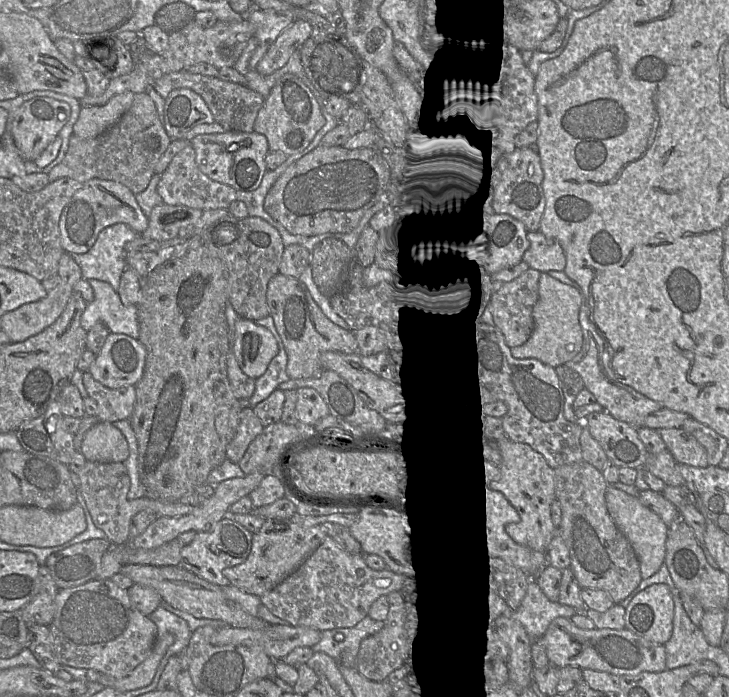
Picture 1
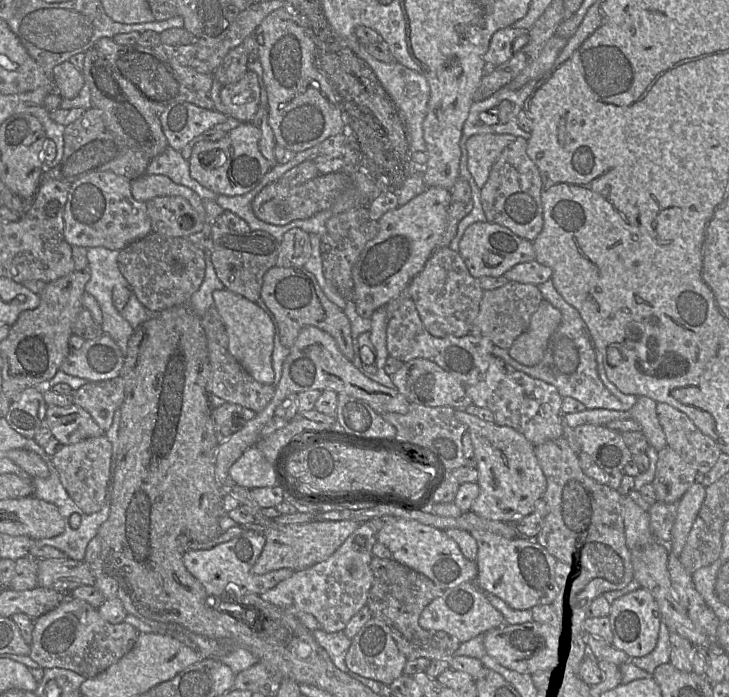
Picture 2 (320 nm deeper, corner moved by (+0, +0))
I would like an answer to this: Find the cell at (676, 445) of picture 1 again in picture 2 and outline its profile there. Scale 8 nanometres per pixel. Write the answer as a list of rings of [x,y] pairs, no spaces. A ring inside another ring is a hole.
[[[670,446],[656,452],[657,463],[652,481],[658,502],[678,503],[688,488],[698,481],[698,471]]]

